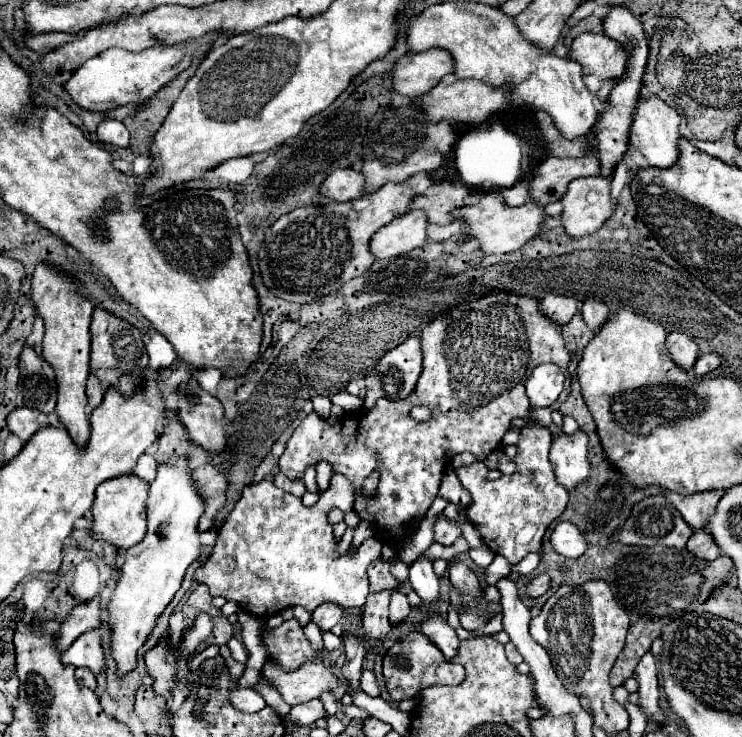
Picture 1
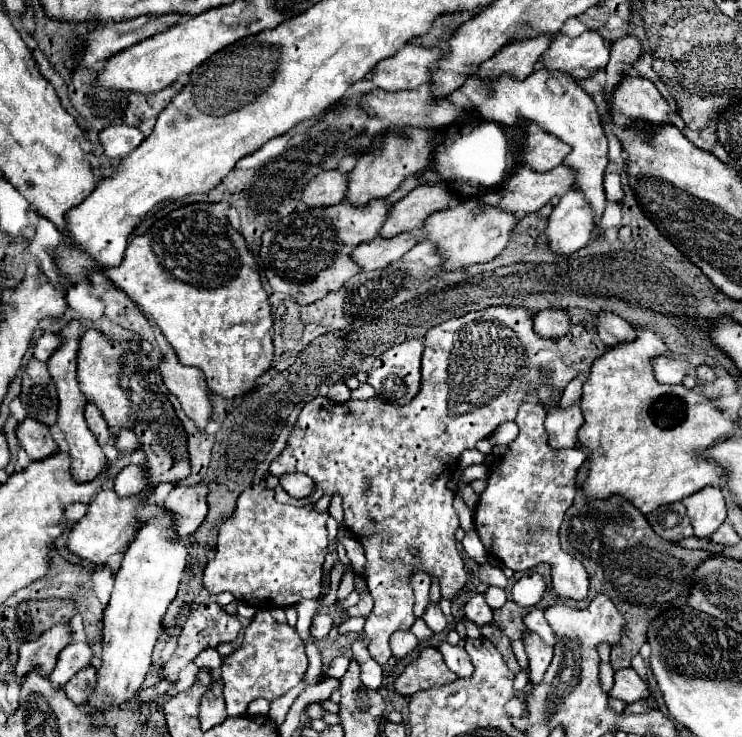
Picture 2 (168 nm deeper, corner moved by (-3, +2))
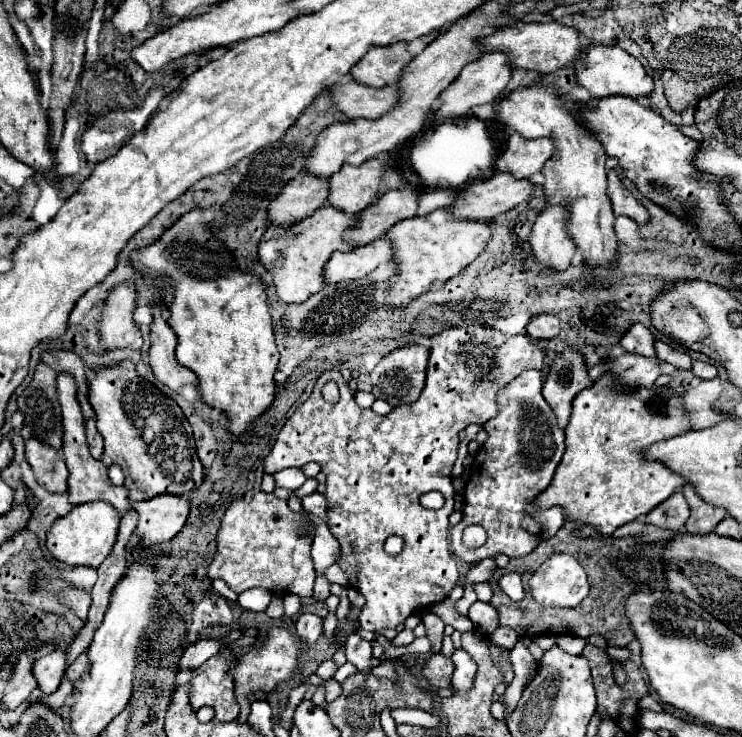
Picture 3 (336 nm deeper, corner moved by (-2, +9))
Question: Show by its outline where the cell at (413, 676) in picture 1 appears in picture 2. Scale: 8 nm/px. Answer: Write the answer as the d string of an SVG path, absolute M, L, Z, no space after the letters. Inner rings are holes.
M424 648L420 656L406 666L406 670L394 680L396 692L402 696L412 696L420 690L434 686L444 686L454 682L458 676L442 662L442 654L434 648Z

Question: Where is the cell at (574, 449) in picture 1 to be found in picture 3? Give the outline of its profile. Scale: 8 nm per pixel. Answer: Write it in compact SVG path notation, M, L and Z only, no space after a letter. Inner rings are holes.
M565 349L561 355L557 355L543 385L543 397L553 409L561 429L565 429L569 423L575 395L591 385L593 381L587 375L587 367L579 351Z

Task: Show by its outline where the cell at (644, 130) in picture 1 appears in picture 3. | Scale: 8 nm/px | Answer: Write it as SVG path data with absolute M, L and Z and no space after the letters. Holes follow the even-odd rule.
M591 45L589 49L583 51L581 57L577 57L575 73L577 73L577 83L589 91L591 99L603 99L603 97L613 97L613 95L649 97L649 93L655 87L653 77L647 75L641 61L619 47Z

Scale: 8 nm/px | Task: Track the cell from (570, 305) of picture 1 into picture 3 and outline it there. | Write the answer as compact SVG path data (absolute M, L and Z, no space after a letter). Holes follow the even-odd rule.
M535 315L527 325L527 335L533 339L553 339L561 331L561 321L557 315Z

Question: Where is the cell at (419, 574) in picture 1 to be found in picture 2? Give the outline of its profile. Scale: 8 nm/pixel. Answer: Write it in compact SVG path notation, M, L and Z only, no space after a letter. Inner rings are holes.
M432 602L432 604L428 606L428 610L424 612L422 620L424 620L424 622L428 624L428 628L430 628L432 632L436 632L436 634L440 634L440 632L446 628L446 618L444 618L444 614L442 614L442 610L440 610L440 606L438 606L436 602Z

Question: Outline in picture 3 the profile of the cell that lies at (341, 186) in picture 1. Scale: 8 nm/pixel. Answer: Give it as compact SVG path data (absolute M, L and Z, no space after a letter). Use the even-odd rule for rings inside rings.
M301 173L269 205L269 221L279 225L293 225L311 215L315 209L327 205L327 197L329 179Z

